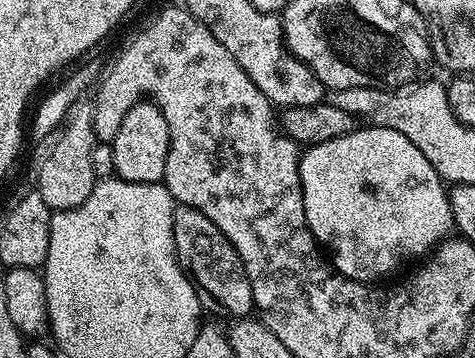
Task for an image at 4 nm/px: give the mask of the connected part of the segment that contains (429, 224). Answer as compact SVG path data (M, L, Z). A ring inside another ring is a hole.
M362 125L344 137L307 146L301 152L298 168L307 227L324 248L330 264L344 277L358 283L382 281L401 263L433 252L454 227L450 197L443 179L436 169L432 169L428 157L424 157L424 153L404 137L404 133L396 133L396 129Z

